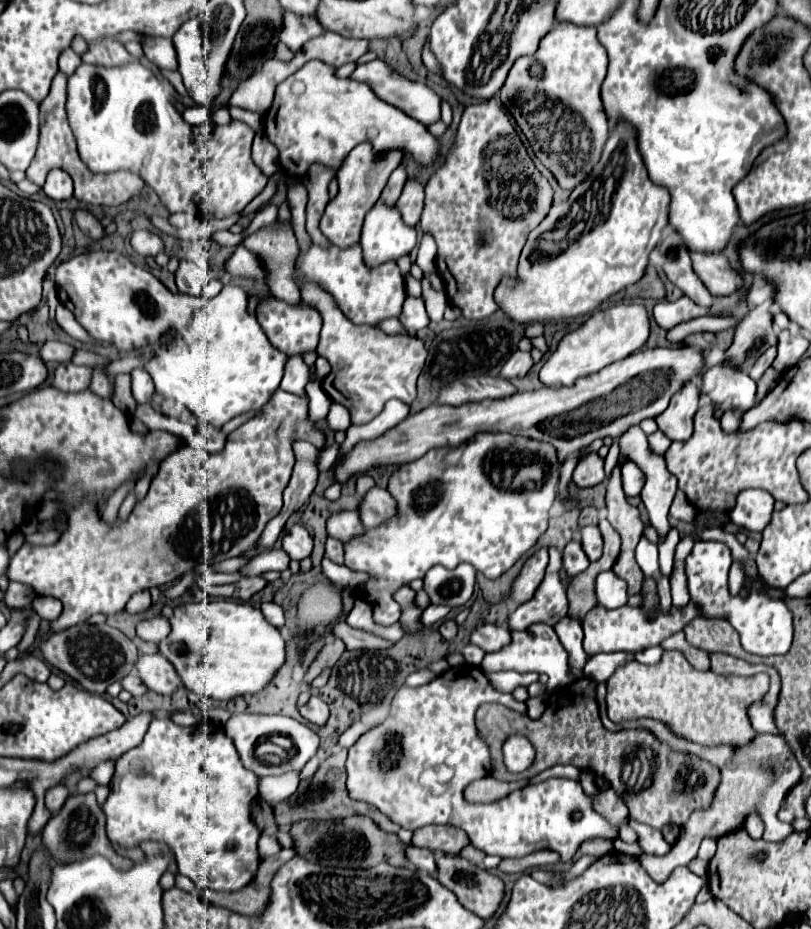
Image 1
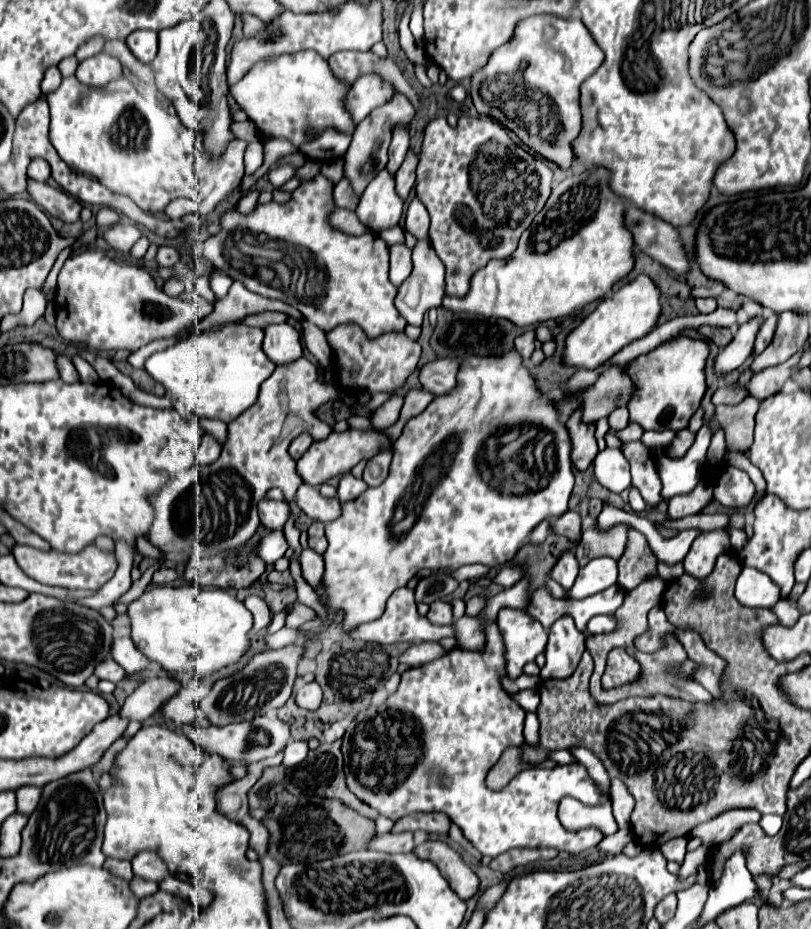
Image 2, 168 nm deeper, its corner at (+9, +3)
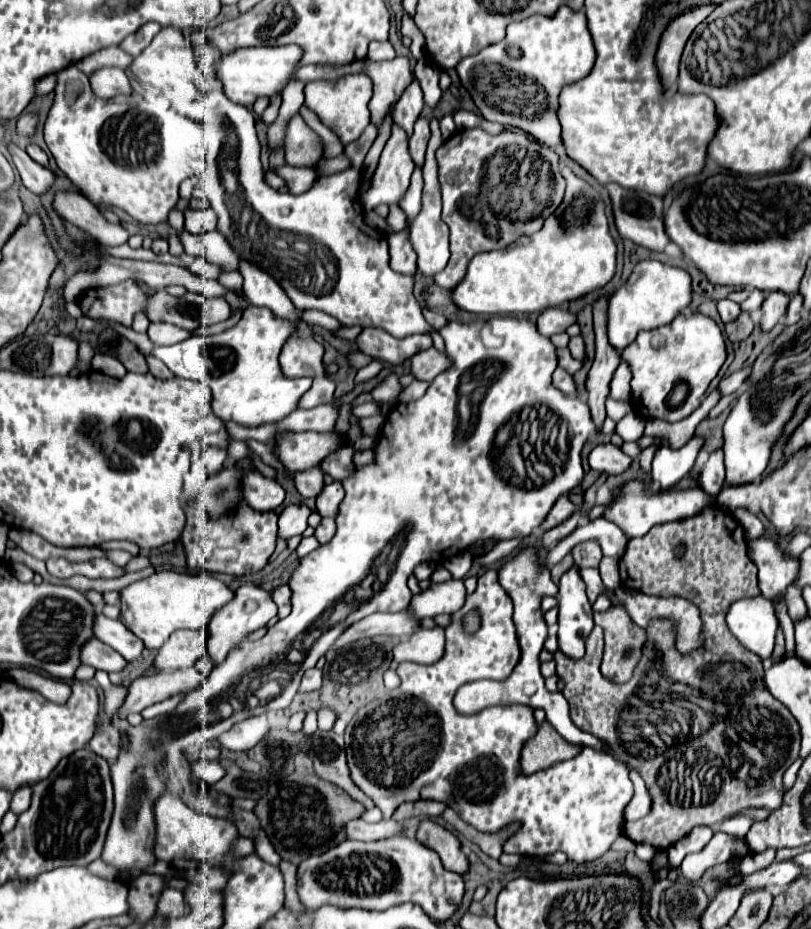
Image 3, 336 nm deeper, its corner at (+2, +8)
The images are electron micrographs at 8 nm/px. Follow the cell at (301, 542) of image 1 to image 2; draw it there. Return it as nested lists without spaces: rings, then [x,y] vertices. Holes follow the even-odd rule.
[[[261,499],[259,505],[259,519],[269,529],[283,529],[287,517],[289,517],[289,505],[285,501],[273,501],[273,499]]]

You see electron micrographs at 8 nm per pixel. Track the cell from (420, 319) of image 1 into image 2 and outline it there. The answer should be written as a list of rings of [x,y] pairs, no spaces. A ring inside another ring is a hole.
[[[429,237],[419,239],[413,247],[413,273],[409,275],[409,279],[399,287],[399,295],[395,299],[395,305],[399,309],[399,313],[407,319],[409,325],[421,325],[423,323],[423,315],[429,307],[439,307],[443,301],[443,289],[445,289],[445,267],[441,263],[441,259],[437,257]]]

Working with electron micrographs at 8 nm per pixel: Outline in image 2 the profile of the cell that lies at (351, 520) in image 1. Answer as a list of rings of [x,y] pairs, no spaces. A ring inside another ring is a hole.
[[[301,483],[301,487],[297,489],[295,503],[303,513],[307,513],[315,521],[327,523],[337,515],[341,515],[339,499],[327,499],[319,493],[319,487],[313,487],[307,483]]]

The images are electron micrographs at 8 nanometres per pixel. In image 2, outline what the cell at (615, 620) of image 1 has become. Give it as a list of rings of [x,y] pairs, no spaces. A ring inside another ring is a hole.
[[[595,615],[593,623],[587,623],[587,631],[593,635],[601,635],[601,633],[609,633],[615,627],[615,617],[609,615]]]

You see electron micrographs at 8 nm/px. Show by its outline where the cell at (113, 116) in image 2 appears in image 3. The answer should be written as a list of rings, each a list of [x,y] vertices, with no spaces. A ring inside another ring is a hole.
[[[68,66],[58,74],[54,104],[44,122],[44,140],[58,164],[58,168],[82,190],[92,202],[118,206],[142,224],[164,222],[178,202],[178,186],[182,180],[194,176],[194,154],[198,146],[200,126],[180,116],[174,108],[148,106],[138,92],[128,96],[114,96],[108,100],[96,98],[88,76],[76,66]]]

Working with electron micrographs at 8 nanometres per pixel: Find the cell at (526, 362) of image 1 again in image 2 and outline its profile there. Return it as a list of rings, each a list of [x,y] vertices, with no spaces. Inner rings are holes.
[[[529,329],[529,331],[525,331],[523,335],[519,335],[517,339],[515,339],[515,349],[523,355],[523,359],[527,361],[529,357],[531,357],[531,353],[533,353],[533,349],[535,349],[535,329]]]

